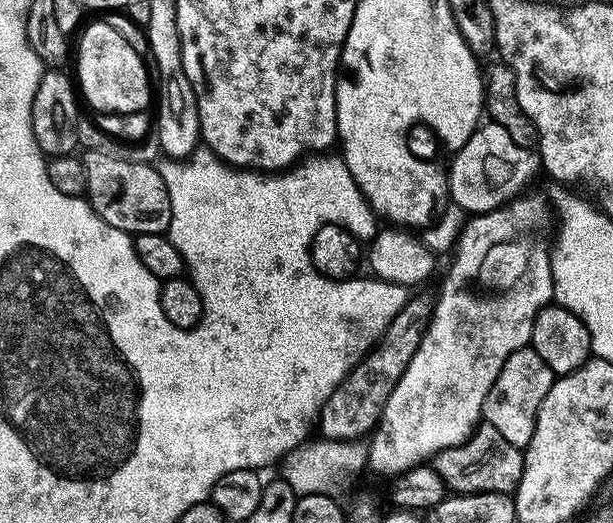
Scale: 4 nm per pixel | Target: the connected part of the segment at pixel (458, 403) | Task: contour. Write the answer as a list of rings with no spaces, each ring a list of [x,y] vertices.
[[[526,195],[519,196],[503,205],[501,209],[493,209],[491,213],[480,213],[467,220],[452,253],[454,262],[451,263],[450,270],[447,271],[446,278],[442,281],[442,294],[437,294],[434,302],[434,314],[430,320],[428,331],[424,335],[416,355],[412,355],[412,363],[408,363],[404,375],[400,375],[400,383],[396,383],[396,391],[392,391],[392,395],[388,395],[388,403],[384,407],[382,418],[379,419],[377,429],[369,438],[369,472],[379,473],[382,477],[393,479],[399,473],[407,473],[409,469],[415,469],[416,466],[429,462],[440,451],[464,443],[478,428],[482,421],[484,399],[488,395],[492,383],[496,383],[496,375],[500,375],[500,367],[504,367],[504,359],[508,359],[508,355],[512,355],[512,351],[525,349],[529,346],[532,323],[536,319],[536,315],[546,305],[554,301],[554,280],[552,279],[552,267],[550,266],[551,246],[548,244],[548,237],[546,241],[545,231],[542,230],[545,225],[546,217],[542,214],[541,207],[536,202],[529,201]]]

